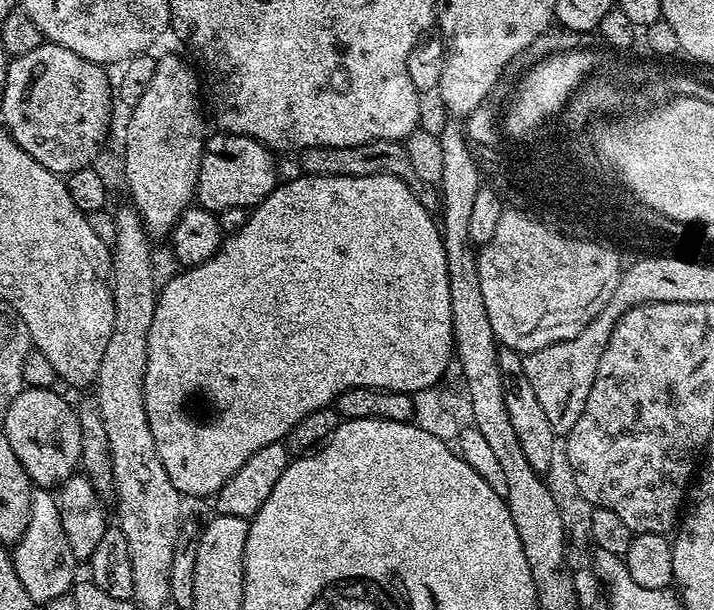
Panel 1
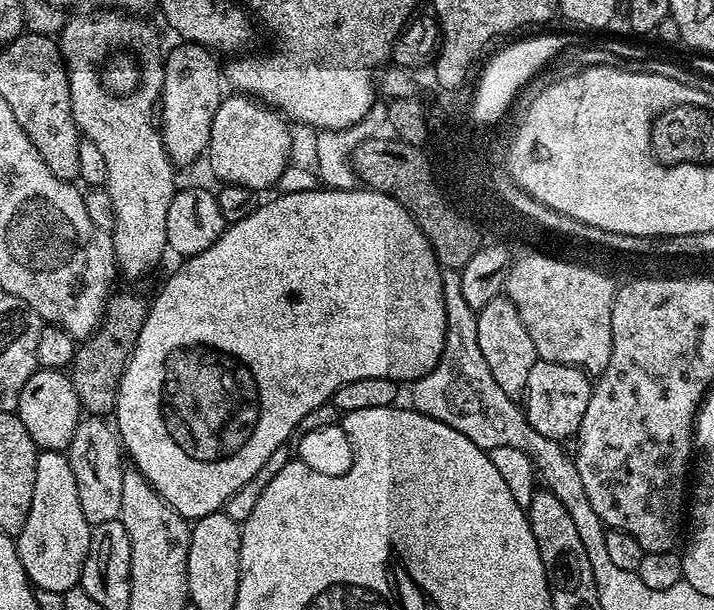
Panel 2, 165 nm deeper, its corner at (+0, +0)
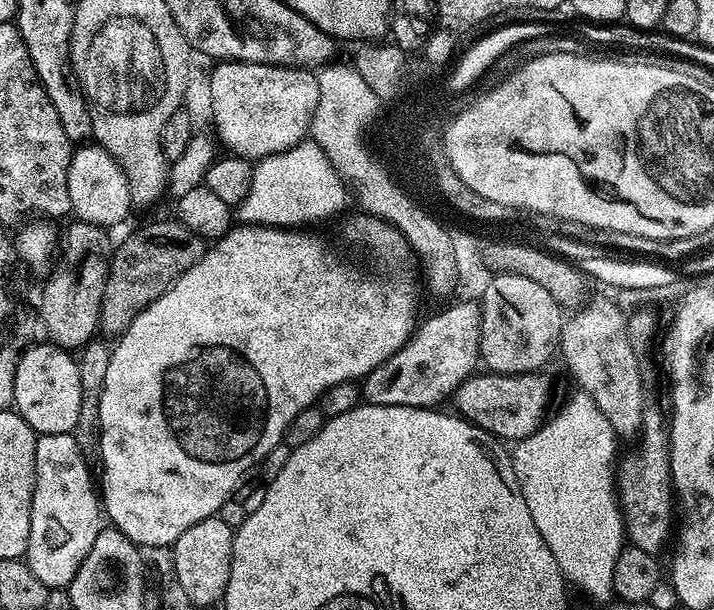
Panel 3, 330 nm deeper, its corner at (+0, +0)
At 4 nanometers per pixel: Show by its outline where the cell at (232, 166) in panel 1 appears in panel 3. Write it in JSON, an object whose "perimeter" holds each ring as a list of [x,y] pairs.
{"perimeter":[[[220,62],[215,67],[208,80],[212,124],[216,127],[215,139],[224,143],[231,155],[259,162],[290,150],[309,135],[320,84],[315,71],[231,62]]]}

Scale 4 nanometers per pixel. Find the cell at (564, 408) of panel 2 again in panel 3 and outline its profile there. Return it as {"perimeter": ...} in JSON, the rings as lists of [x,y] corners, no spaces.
{"perimeter":[[[543,371],[523,372],[517,376],[499,374],[472,374],[461,382],[454,393],[459,415],[481,428],[489,437],[515,442],[524,440],[540,429],[549,419],[548,403],[552,400],[552,388]]]}

